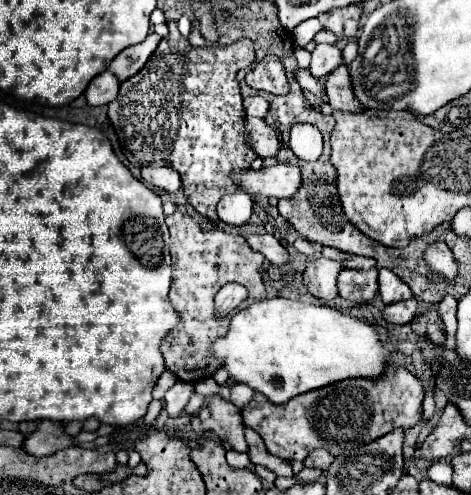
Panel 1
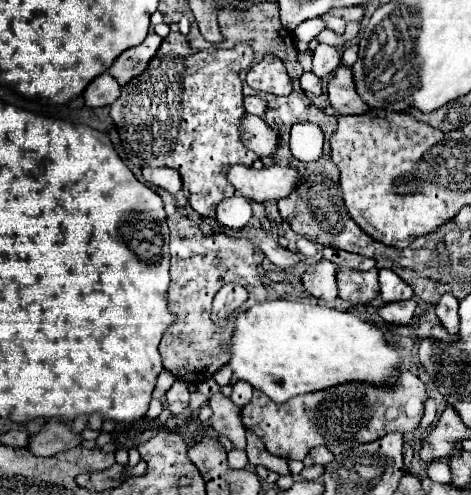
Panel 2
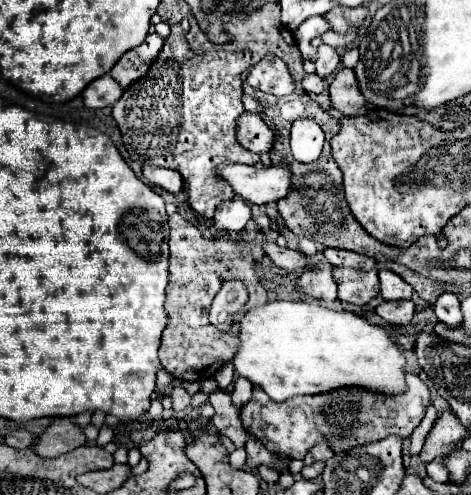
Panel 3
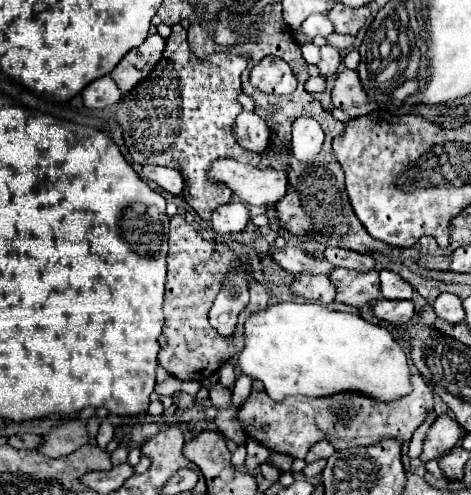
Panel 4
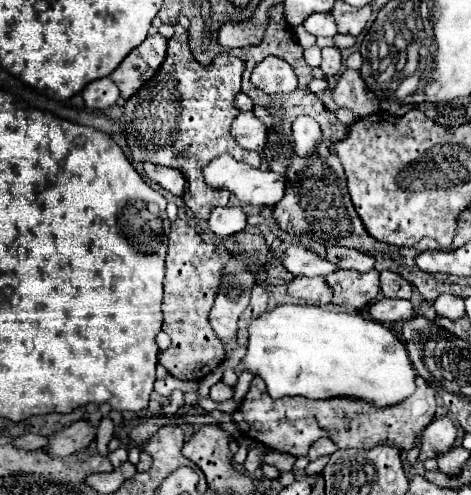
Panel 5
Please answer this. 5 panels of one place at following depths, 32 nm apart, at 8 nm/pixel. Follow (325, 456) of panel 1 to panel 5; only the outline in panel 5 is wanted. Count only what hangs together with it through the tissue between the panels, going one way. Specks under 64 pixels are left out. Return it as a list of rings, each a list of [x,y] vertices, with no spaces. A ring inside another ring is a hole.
[[[322,438],[320,442],[316,442],[316,444],[312,444],[312,446],[310,446],[308,460],[310,460],[310,462],[314,462],[316,458],[320,458],[320,456],[330,456],[330,454],[334,454],[334,452],[336,452],[336,446],[334,446],[330,440]]]

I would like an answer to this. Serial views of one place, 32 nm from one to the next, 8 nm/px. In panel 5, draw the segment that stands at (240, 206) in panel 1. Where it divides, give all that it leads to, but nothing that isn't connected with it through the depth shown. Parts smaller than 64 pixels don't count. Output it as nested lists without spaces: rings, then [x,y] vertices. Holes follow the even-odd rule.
[[[220,206],[212,210],[208,220],[210,230],[218,236],[230,236],[242,232],[246,226],[246,212],[242,206]]]

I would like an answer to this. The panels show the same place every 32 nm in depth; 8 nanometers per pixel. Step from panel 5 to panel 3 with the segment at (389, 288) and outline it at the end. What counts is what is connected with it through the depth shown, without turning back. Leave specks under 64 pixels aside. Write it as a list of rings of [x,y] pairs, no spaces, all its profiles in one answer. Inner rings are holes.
[[[380,270],[380,294],[384,300],[408,300],[412,296],[412,286],[406,284],[392,270]]]

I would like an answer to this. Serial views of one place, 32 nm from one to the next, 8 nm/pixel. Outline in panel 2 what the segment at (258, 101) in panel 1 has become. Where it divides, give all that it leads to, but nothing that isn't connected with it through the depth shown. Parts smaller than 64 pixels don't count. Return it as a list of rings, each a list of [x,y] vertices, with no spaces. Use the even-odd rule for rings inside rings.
[[[246,96],[244,98],[244,108],[248,114],[254,114],[254,116],[264,116],[268,104],[260,98],[260,96]]]

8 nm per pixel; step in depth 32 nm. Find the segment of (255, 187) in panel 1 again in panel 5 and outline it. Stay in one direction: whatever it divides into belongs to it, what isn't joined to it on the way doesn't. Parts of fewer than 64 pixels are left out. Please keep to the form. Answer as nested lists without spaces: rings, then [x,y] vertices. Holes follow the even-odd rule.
[[[224,154],[218,156],[216,160],[212,160],[206,168],[204,168],[204,178],[212,188],[226,188],[230,190],[240,202],[244,204],[256,204],[256,206],[274,206],[286,190],[286,180],[284,174],[272,172],[272,170],[260,170],[260,168],[252,168],[244,162],[234,160],[232,156]]]

